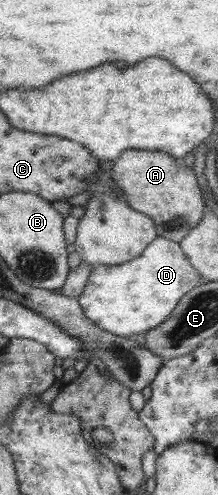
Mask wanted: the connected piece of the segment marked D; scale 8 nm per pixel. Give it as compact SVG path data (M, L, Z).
M157 236L140 256L129 262L94 267L77 299L92 324L116 336L134 338L164 323L176 305L186 298L186 293L201 280L202 276L190 265L181 244Z

